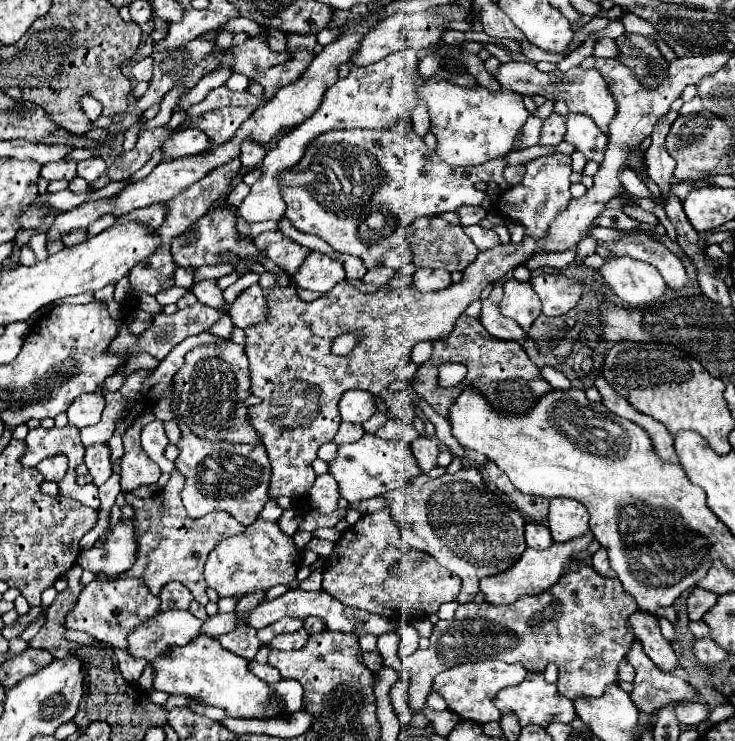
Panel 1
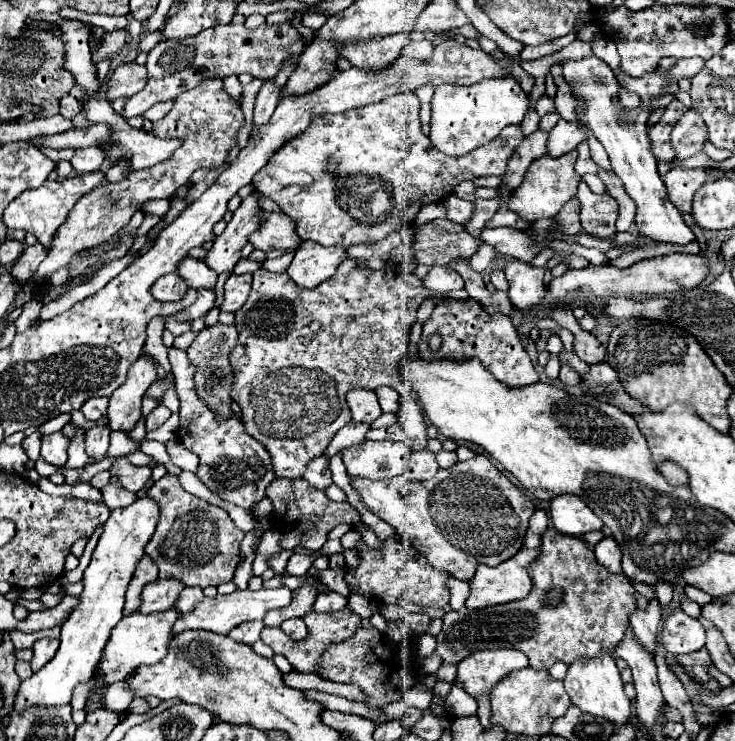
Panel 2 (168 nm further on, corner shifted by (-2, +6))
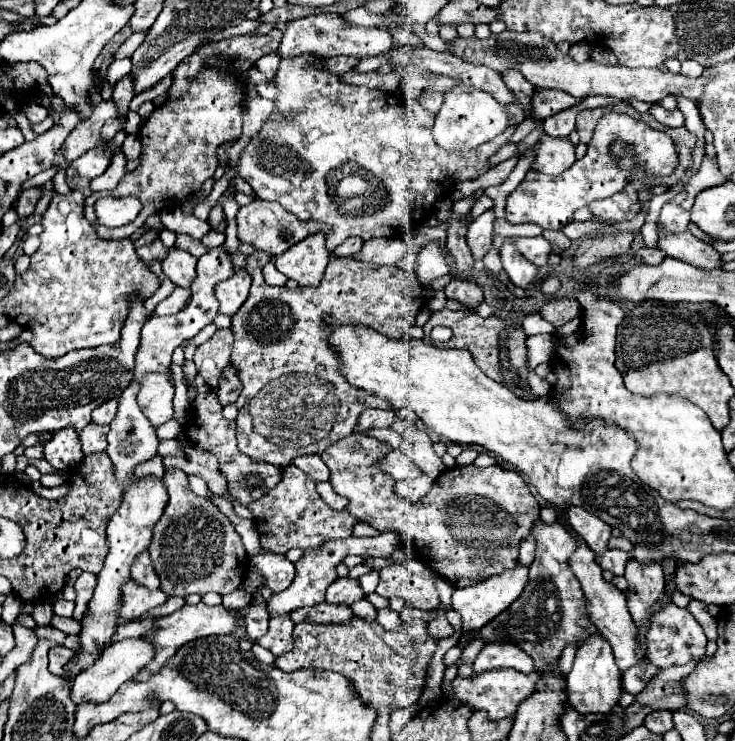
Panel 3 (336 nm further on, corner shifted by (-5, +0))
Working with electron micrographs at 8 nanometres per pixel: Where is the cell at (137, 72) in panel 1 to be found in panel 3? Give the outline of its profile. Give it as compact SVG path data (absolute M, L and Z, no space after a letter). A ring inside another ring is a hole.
M102 101L100 105L94 107L92 115L86 121L80 121L70 137L66 139L62 153L64 159L70 163L76 157L80 157L82 153L98 147L98 141L108 141L112 139L118 131L122 129L122 121L118 119L116 107L112 101Z

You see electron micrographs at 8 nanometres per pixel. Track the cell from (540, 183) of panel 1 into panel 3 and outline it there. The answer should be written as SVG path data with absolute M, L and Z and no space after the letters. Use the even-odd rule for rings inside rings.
M608 113L598 121L586 157L576 161L570 169L566 169L566 173L556 177L538 171L526 173L524 181L508 195L506 219L510 223L536 223L542 229L558 231L574 219L576 209L582 209L596 199L606 199L622 191L632 179L632 171L620 167L618 155L612 153L612 145L616 141L624 145L626 153L634 155L634 165L640 165L646 175L670 175L678 165L676 145L666 133L650 129L644 121L634 119L630 115Z

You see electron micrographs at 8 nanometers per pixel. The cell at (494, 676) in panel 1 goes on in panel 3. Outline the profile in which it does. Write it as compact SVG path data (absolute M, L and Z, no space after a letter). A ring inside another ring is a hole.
M500 641L484 645L484 649L474 659L476 673L482 673L486 669L498 669L498 667L512 667L512 669L518 669L522 673L534 671L534 663L528 657L528 653L518 649L518 645L500 643Z

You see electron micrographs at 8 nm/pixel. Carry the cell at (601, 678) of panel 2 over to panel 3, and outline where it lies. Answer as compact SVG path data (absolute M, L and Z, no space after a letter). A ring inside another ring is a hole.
M594 633L594 637L588 637L578 647L574 667L568 673L566 683L568 683L568 705L574 707L582 715L610 713L612 707L618 703L618 697L622 693L620 669L614 661L614 653L610 649L610 643L600 633Z

